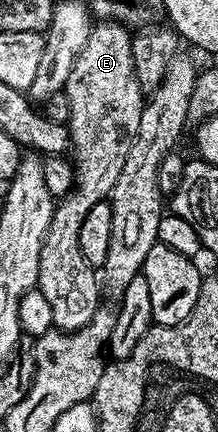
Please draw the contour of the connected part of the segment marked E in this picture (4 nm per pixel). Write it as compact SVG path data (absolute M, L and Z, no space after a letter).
M102 21L94 25L89 31L87 44L83 44L83 52L79 52L75 60L75 68L71 68L71 76L67 76L64 88L69 101L67 125L73 165L73 188L54 205L51 224L47 224L43 248L39 252L36 289L41 290L47 299L54 327L66 332L83 328L102 305L103 290L99 285L98 271L90 262L85 261L79 248L79 227L87 217L87 212L91 212L95 204L106 201L115 188L115 180L119 180L119 172L123 172L123 164L127 161L127 152L131 152L135 132L139 132L139 116L145 106L146 95L139 88L139 82L135 80L135 60L131 56L132 43L133 34L119 22Z

